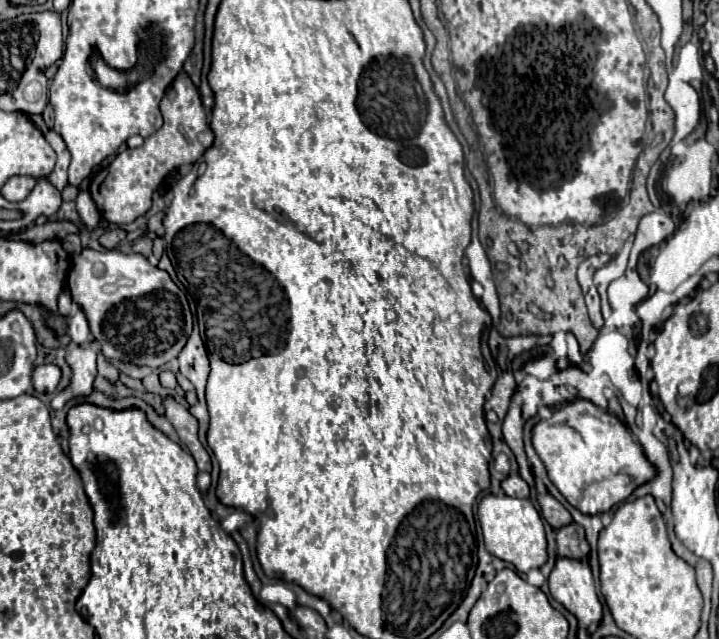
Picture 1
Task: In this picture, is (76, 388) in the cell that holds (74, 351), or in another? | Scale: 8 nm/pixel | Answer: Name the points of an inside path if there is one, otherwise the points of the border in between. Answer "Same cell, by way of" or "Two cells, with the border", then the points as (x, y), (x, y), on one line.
Same cell, by way of (79, 370)

